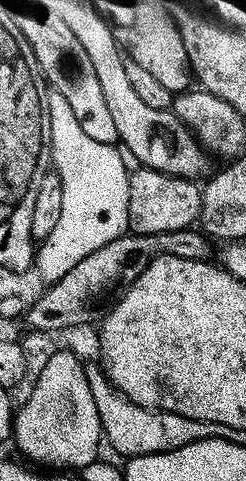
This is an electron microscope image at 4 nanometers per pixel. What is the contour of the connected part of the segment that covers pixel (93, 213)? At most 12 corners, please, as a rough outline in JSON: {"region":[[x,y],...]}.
{"region":[[47,95],[59,221],[35,251],[46,284],[129,231],[126,156]]}

